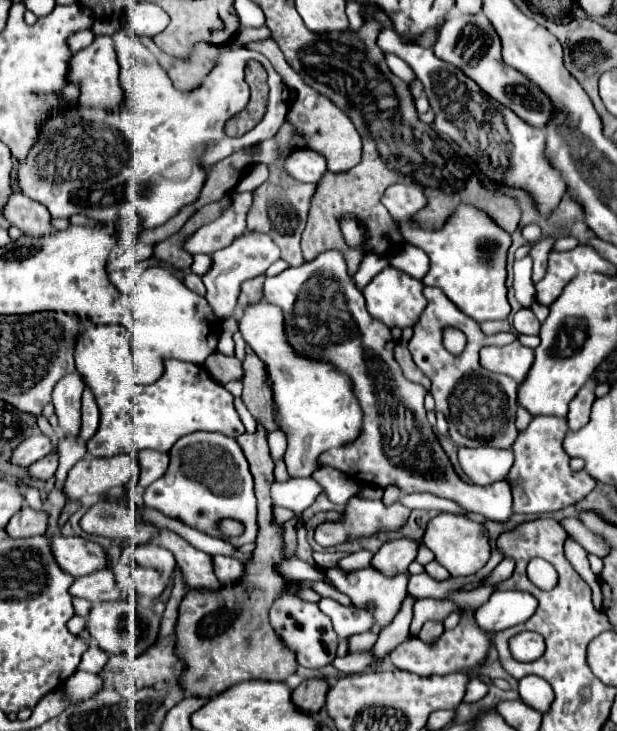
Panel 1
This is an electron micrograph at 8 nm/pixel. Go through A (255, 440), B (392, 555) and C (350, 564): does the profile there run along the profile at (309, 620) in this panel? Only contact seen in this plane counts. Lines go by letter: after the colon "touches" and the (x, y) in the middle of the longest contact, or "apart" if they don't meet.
A: touches (275, 631)
B: apart
C: apart

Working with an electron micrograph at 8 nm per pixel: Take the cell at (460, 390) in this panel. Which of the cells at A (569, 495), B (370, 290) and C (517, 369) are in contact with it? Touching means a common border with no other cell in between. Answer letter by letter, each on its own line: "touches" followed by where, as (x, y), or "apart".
A: touches (515, 439)
B: touches (425, 306)
C: touches (494, 371)

